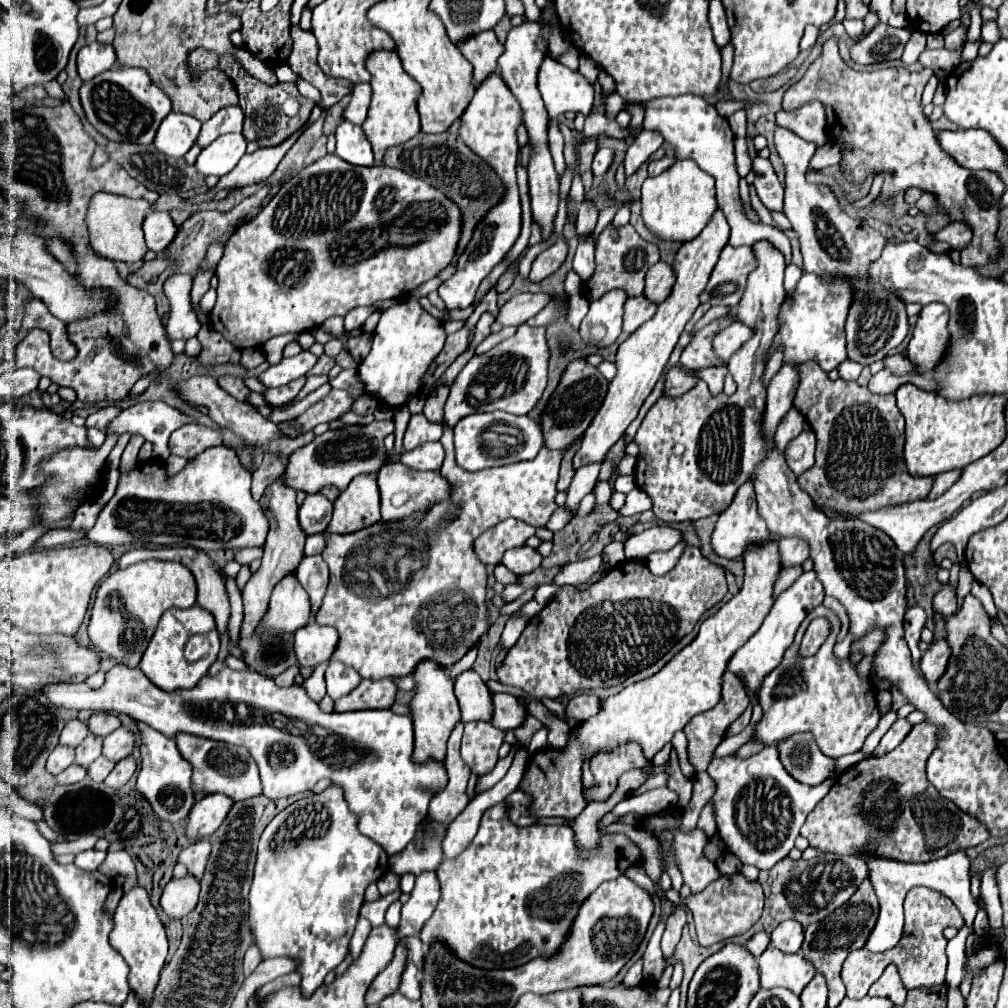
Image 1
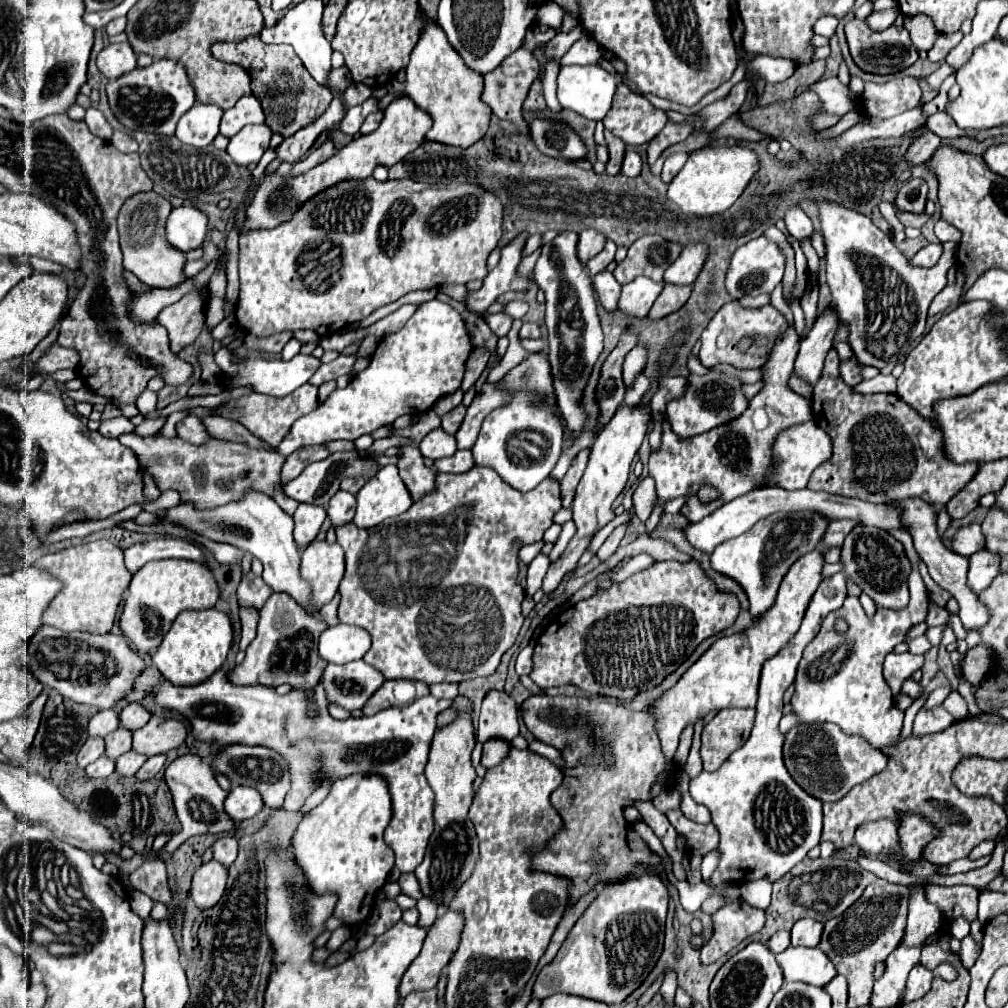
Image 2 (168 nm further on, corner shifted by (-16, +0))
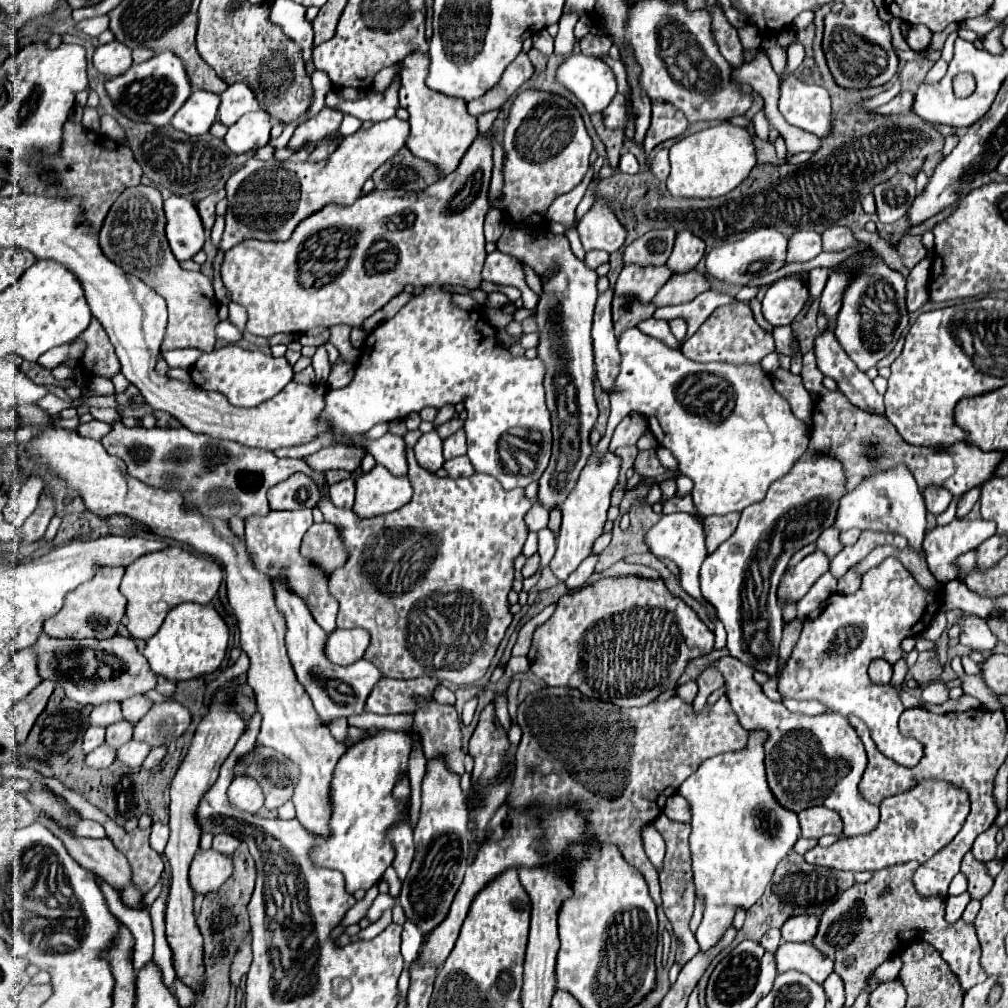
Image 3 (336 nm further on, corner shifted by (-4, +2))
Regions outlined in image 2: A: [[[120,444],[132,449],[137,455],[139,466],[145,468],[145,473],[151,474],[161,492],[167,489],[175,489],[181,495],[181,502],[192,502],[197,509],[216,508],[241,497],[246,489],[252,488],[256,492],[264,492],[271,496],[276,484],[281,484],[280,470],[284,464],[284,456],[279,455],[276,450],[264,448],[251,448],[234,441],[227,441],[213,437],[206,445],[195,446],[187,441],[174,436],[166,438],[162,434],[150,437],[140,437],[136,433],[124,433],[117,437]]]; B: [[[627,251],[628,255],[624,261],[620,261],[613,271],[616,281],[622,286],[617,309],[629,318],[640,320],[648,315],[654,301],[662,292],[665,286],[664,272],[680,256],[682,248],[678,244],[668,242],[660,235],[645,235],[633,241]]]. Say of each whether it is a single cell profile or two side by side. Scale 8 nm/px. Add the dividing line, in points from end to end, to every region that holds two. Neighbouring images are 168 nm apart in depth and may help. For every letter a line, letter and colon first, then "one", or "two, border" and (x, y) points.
A: one
B: two, border (662, 282), (654, 281), (645, 275), (640, 275), (622, 286)

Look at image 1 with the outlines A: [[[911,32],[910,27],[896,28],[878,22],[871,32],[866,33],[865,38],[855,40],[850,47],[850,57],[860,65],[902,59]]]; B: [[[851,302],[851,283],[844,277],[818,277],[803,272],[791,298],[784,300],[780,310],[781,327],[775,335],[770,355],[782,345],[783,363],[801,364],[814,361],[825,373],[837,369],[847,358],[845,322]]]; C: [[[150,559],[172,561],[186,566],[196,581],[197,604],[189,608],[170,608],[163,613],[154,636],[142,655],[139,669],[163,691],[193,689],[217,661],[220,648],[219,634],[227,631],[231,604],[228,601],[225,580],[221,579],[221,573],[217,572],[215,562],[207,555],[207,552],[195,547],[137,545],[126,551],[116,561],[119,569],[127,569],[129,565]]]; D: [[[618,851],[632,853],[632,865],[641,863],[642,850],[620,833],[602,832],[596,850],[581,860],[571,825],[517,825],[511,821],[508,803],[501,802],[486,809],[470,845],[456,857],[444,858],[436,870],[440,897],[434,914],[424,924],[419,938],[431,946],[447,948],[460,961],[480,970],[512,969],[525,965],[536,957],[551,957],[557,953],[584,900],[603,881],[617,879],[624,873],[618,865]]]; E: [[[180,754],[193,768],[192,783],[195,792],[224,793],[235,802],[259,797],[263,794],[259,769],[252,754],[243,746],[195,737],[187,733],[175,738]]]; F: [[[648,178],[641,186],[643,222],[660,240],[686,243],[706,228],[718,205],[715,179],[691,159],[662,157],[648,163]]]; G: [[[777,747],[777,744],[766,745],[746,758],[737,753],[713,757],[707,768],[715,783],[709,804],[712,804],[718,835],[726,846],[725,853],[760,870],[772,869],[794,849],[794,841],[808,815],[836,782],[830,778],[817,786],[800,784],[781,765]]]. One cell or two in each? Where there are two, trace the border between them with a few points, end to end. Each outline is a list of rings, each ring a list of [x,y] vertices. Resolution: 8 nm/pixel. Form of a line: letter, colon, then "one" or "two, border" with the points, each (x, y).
A: one
B: one
C: two, border (196, 605), (203, 607), (211, 615), (219, 633)
D: one
E: one
F: two, border (677, 160), (658, 174), (648, 176)
G: one

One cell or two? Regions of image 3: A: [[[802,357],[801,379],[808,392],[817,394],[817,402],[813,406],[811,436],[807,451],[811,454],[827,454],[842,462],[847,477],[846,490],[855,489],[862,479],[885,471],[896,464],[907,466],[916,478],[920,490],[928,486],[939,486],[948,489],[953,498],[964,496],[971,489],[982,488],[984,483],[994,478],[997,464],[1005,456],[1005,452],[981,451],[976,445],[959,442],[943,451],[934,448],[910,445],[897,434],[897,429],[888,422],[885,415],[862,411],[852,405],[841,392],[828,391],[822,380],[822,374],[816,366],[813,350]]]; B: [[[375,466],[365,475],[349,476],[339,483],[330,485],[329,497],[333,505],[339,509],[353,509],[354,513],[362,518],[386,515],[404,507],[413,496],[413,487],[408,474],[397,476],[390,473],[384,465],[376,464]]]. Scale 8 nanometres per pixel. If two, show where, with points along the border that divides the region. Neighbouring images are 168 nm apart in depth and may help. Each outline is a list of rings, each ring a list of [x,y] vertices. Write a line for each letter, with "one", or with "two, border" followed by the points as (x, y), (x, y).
A: one
B: two, border (356, 477), (354, 479), (355, 491), (351, 508)

